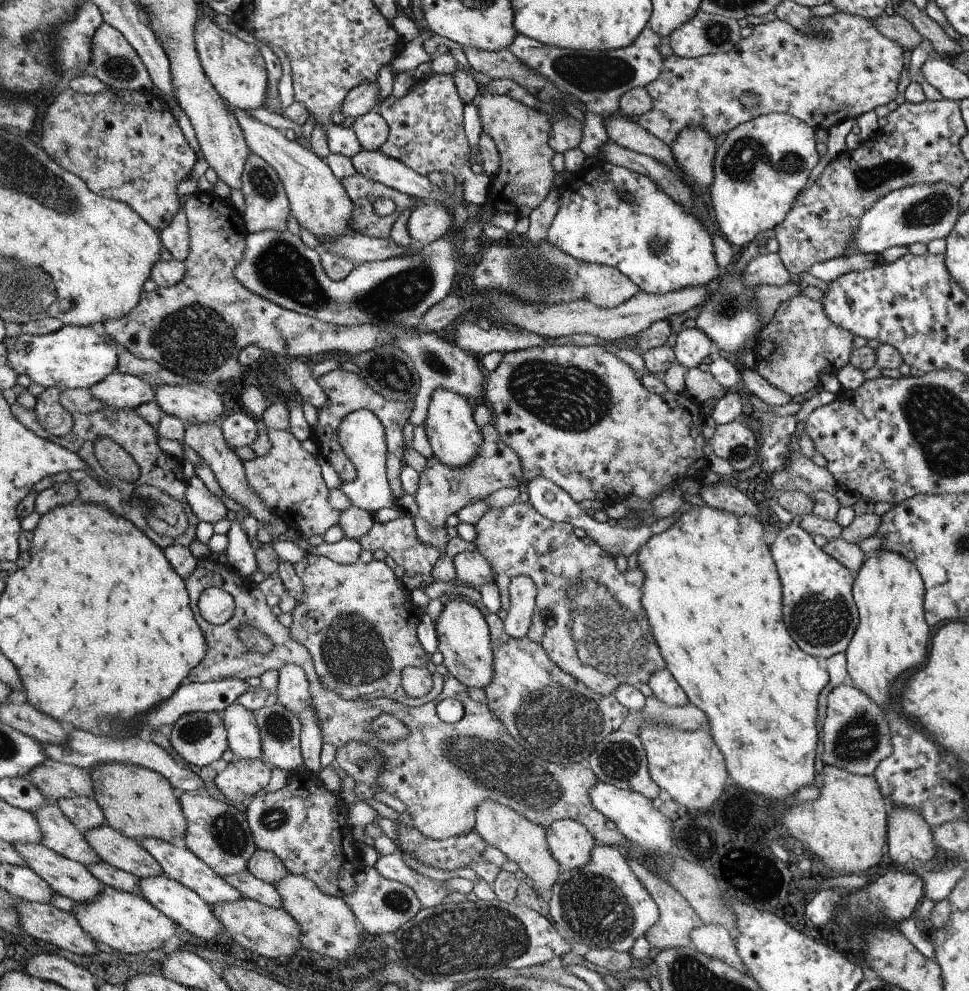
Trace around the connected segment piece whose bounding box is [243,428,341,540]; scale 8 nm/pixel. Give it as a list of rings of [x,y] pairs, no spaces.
[[[267,428],[271,440],[271,449],[254,460],[243,462],[244,477],[248,486],[258,494],[264,507],[274,516],[278,516],[289,527],[302,533],[306,539],[324,532],[339,521],[338,510],[328,503],[328,490],[317,460],[301,445],[290,431]]]

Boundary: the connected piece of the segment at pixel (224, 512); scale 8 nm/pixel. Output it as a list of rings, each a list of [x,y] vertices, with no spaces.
[[[198,476],[188,480],[185,498],[200,521],[213,523],[228,516],[229,510],[224,502],[214,496]]]

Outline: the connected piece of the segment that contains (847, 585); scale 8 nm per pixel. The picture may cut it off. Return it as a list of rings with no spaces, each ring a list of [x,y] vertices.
[[[797,520],[785,526],[769,547],[782,581],[782,620],[794,642],[816,658],[846,652],[859,623],[852,594],[854,574],[818,547]]]

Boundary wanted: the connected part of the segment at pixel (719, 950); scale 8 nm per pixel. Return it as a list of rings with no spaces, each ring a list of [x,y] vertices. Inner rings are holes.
[[[703,923],[689,934],[691,944],[697,951],[709,957],[723,960],[736,970],[748,973],[743,960],[737,954],[732,932],[721,924]]]

